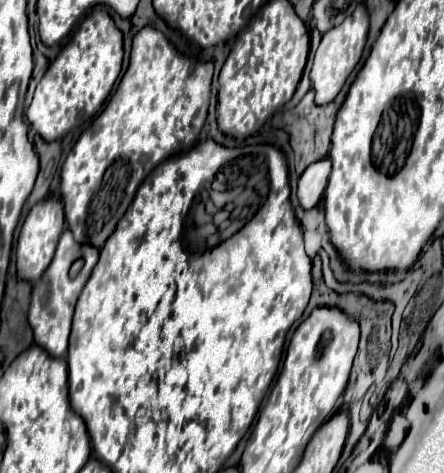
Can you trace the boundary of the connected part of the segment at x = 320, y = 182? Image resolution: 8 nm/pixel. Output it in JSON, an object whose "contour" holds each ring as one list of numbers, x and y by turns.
{"contour":[[320,158,312,164,306,166,306,170,302,172,300,180,298,180,298,200,302,204,302,208,314,208,324,194,324,188,328,184,328,176,330,176,330,160,328,158]]}

